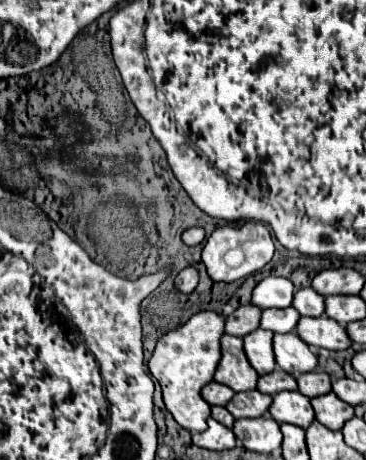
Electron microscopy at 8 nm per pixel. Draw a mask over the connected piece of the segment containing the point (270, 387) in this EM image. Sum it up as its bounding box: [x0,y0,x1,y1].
[257,369,297,395]

